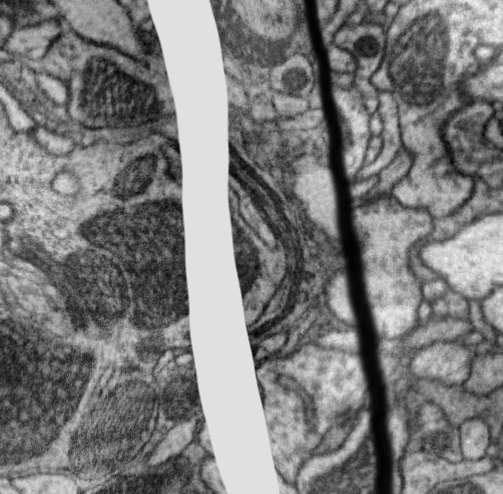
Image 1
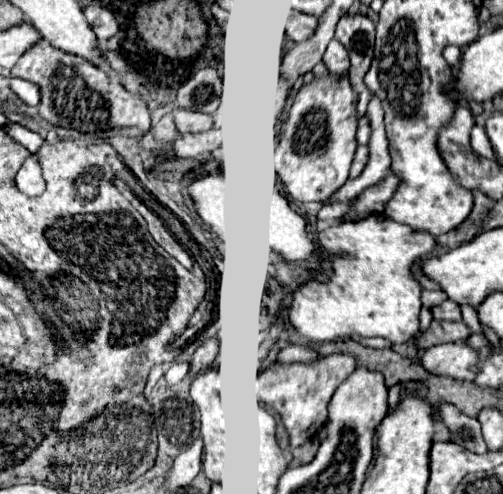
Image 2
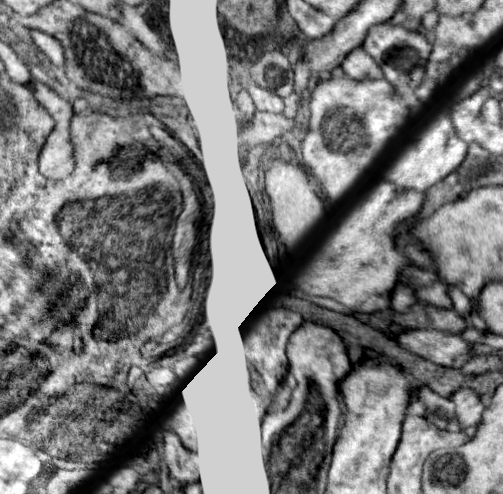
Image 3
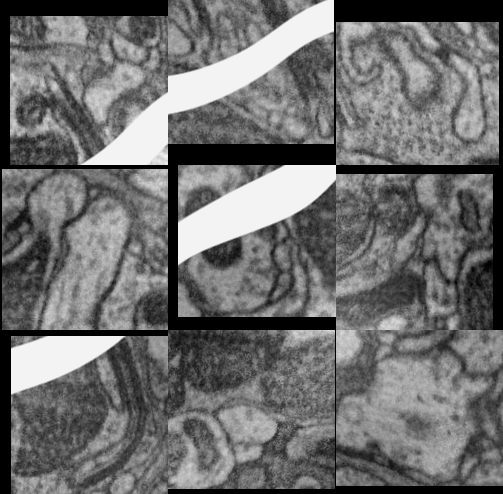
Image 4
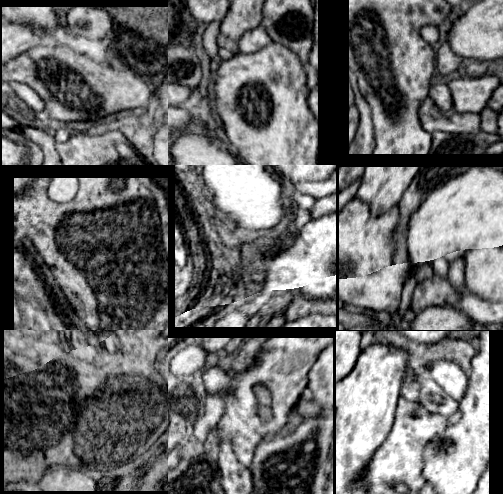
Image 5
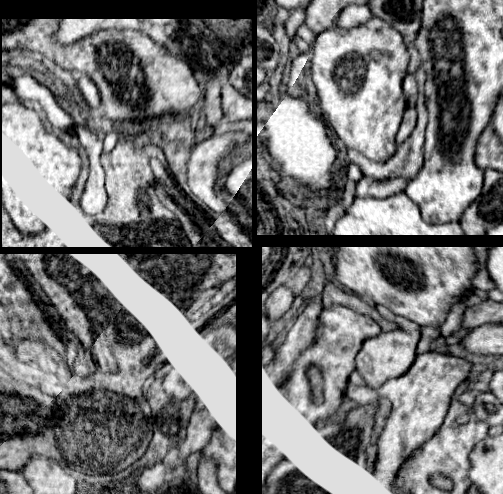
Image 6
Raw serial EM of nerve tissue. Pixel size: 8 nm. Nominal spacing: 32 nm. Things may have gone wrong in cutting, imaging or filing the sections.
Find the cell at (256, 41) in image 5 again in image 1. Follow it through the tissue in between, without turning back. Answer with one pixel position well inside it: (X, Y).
(339, 61)

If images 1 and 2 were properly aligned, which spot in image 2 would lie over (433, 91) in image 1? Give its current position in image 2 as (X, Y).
(414, 97)

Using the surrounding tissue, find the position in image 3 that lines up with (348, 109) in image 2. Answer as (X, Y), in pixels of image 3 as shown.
(392, 118)

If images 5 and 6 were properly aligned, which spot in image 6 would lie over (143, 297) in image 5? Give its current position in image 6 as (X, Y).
(187, 271)

